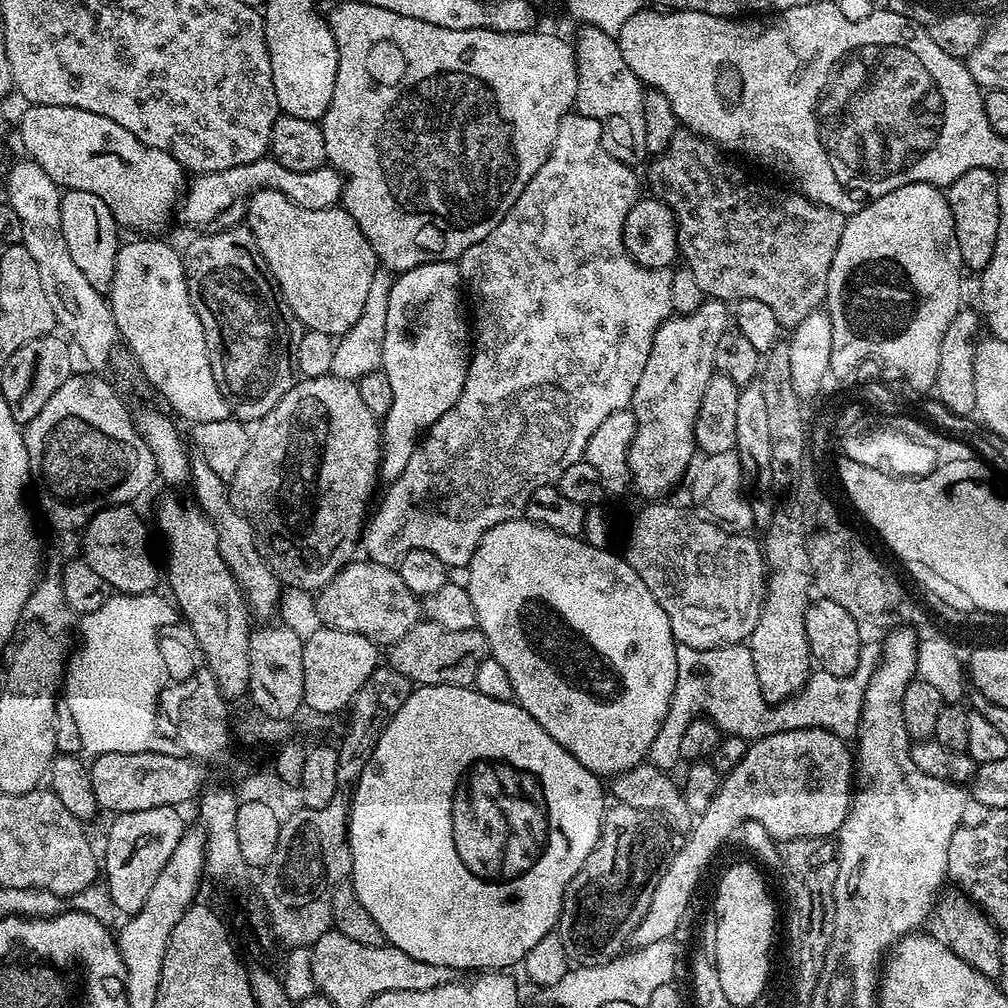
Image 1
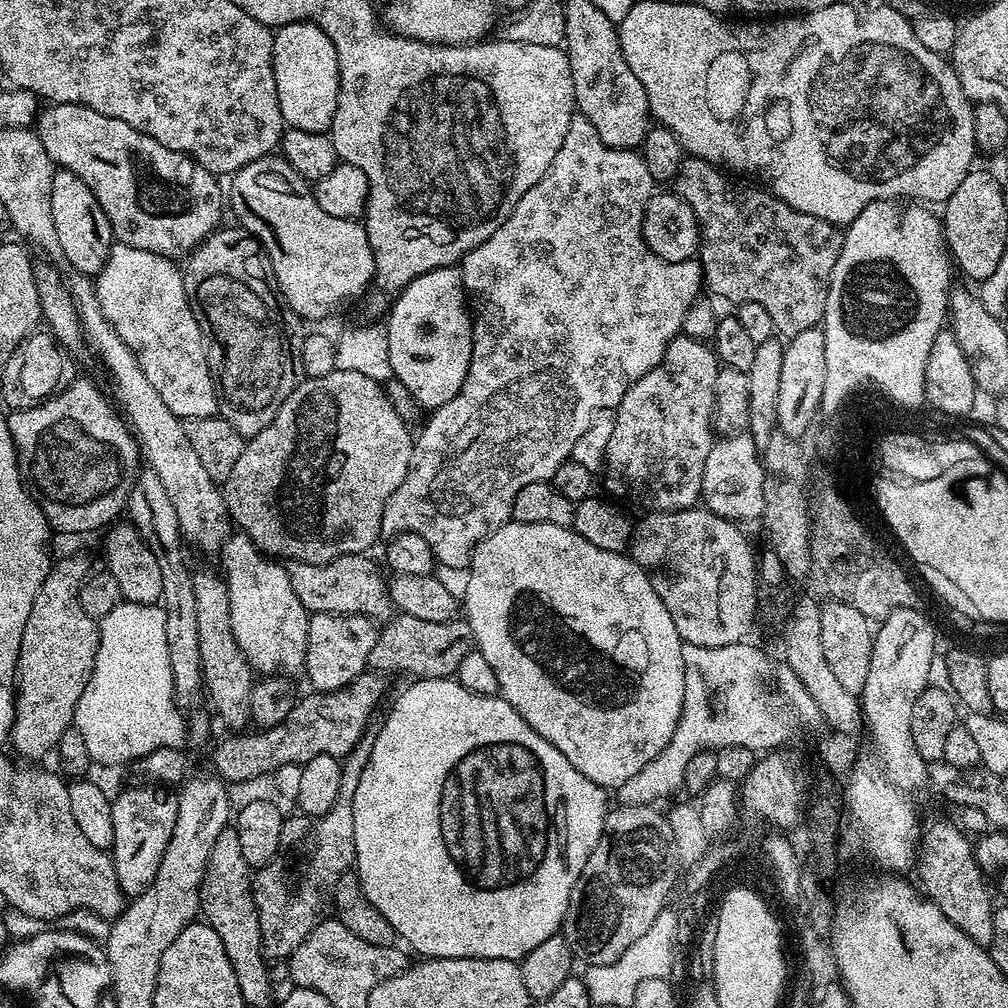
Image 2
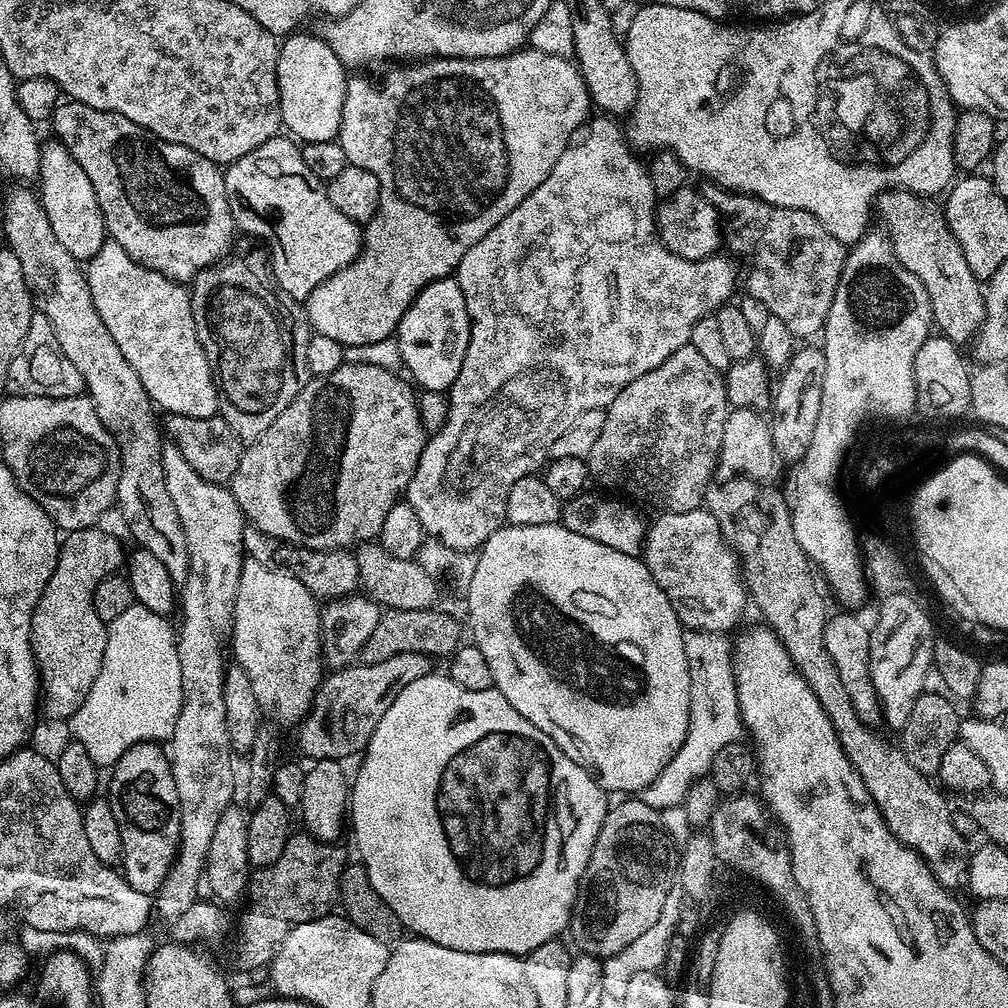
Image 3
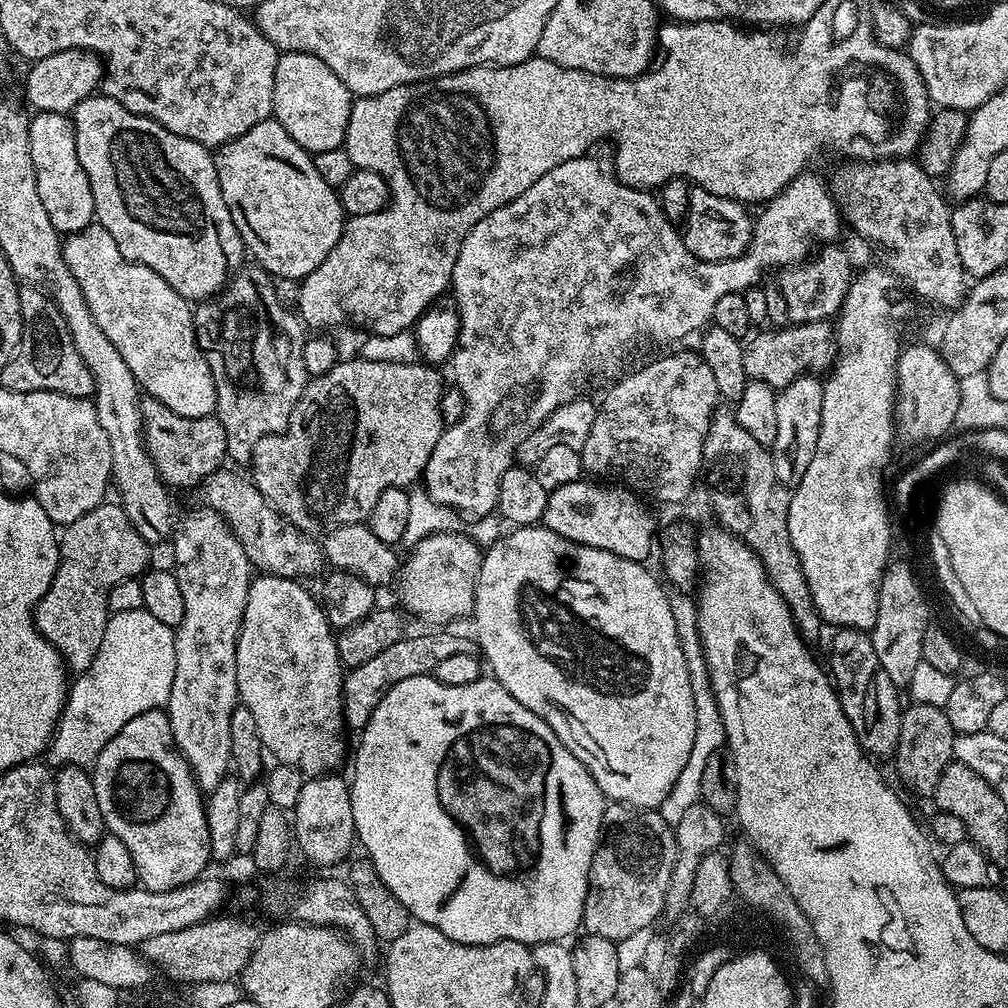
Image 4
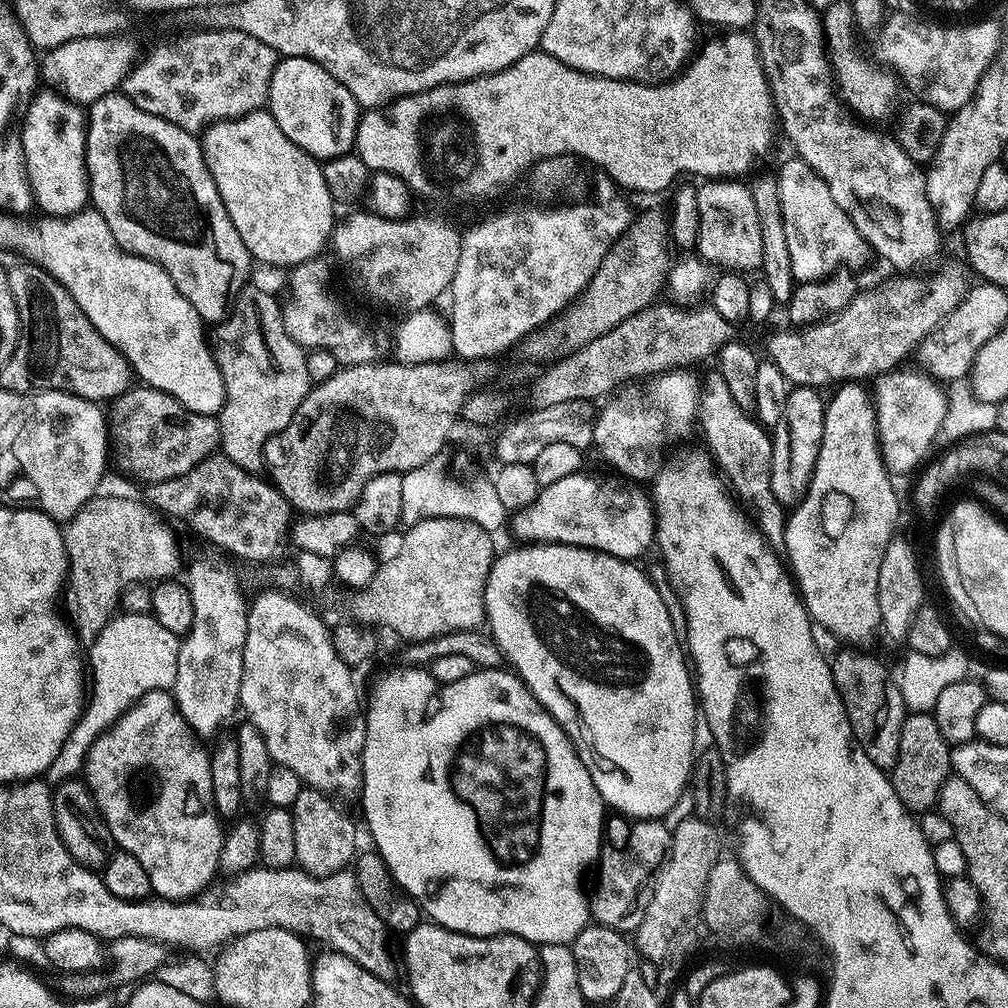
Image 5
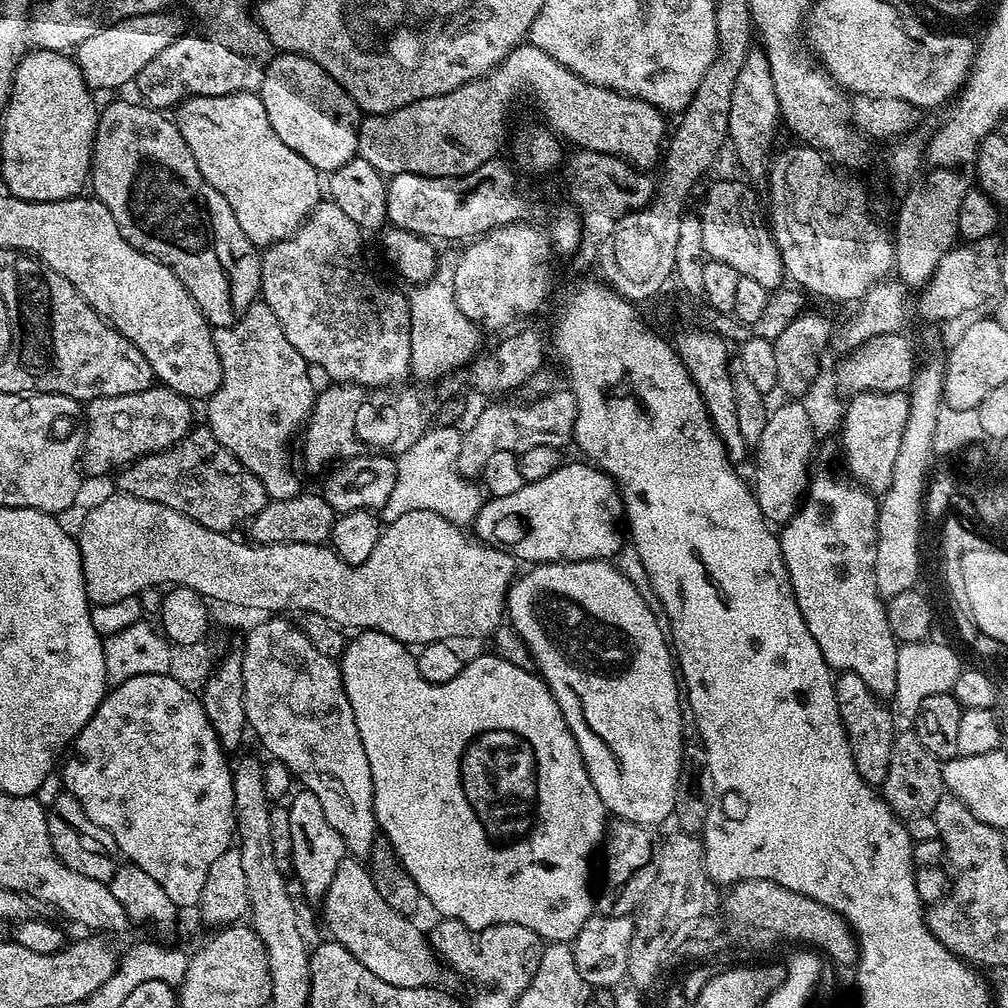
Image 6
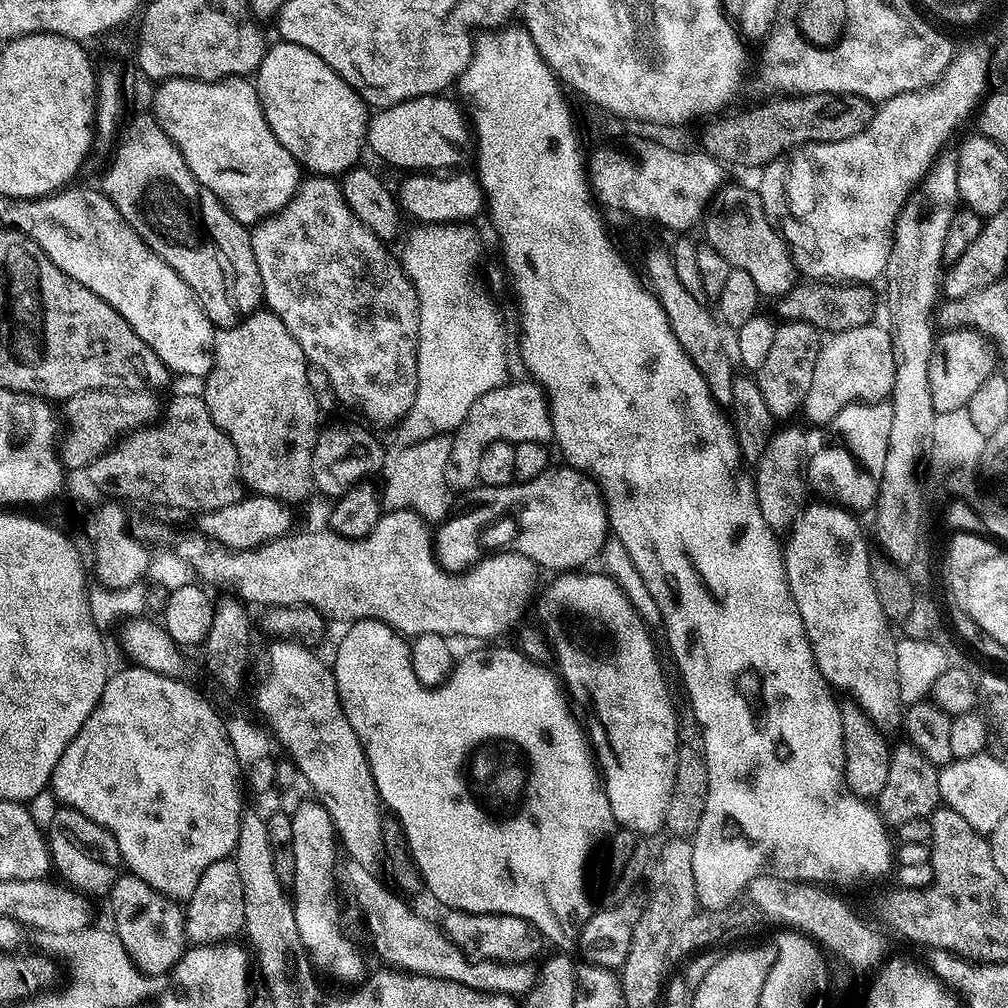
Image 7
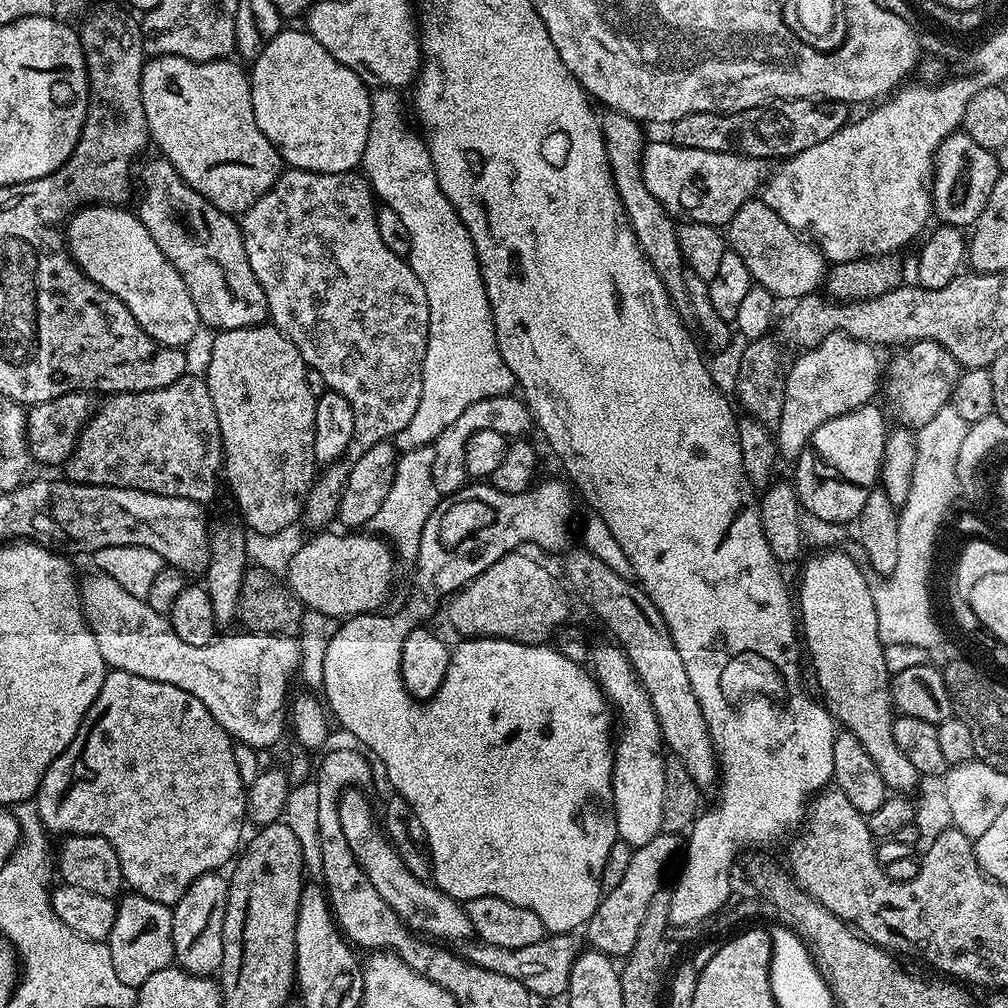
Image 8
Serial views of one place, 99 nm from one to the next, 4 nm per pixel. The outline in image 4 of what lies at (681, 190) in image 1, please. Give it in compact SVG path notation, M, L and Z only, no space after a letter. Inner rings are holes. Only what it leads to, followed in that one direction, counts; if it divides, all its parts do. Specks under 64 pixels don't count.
M836 246L821 247L824 249L807 262L792 262L779 269L780 293L782 298L786 298L788 319L792 324L831 321L843 306L854 279L854 267L851 258L842 249L832 247Z

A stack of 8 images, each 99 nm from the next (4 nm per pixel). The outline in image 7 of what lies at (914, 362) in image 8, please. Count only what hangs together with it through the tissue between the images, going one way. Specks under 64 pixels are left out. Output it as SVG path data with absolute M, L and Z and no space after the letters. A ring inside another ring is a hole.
M954 328L944 330L944 333L937 335L932 342L932 353L928 359L928 389L930 390L930 398L936 413L949 412L950 410L958 410L959 408L967 408L970 398L974 396L974 390L978 390L978 386L993 375L992 354L988 350L987 341L979 332L974 332L969 328Z

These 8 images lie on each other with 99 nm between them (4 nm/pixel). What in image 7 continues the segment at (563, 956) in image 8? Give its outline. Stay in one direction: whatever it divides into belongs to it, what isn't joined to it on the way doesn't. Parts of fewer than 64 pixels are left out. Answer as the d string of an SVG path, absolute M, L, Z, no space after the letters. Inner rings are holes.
M348 860L345 865L342 872L348 875L348 884L368 918L368 928L376 942L376 952L388 963L385 965L418 976L434 976L458 982L479 992L500 992L513 998L523 997L536 985L538 968L535 963L508 964L502 960L477 960L467 956L437 921L435 924L434 921L419 916L404 901L407 899L403 895L397 894L387 883L384 885L375 876L372 868L358 866L358 862L353 860Z

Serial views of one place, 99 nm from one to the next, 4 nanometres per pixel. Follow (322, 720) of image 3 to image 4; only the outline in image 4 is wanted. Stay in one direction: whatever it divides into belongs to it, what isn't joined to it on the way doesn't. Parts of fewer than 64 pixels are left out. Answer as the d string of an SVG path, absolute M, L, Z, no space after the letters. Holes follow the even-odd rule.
M424 630L421 636L405 634L401 640L394 642L394 646L386 646L382 654L370 658L370 662L362 662L362 666L347 669L344 678L344 723L349 729L363 730L370 714L382 702L382 698L398 682L415 676L427 676L435 673L445 658L454 654L477 655L478 645L471 635L459 636L456 632L448 630Z

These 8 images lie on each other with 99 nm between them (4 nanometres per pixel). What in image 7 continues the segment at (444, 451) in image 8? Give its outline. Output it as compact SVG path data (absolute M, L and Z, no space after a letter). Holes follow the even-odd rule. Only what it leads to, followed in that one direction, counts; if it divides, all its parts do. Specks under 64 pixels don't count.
M531 378L515 384L509 382L482 394L466 414L466 418L451 433L449 460L445 464L445 480L451 491L463 494L478 481L478 462L491 444L505 440L510 445L538 442L547 445L552 440L552 419L548 413L548 397L543 388Z

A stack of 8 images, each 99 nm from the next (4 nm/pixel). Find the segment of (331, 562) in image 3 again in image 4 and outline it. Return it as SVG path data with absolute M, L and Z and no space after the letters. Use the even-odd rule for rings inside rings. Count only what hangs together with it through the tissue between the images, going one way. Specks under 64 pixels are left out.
M221 470L201 480L198 491L203 507L214 510L232 527L233 534L242 542L246 558L253 569L270 576L281 576L287 580L323 573L326 568L324 550L315 535L298 531L274 505L257 490L247 475Z

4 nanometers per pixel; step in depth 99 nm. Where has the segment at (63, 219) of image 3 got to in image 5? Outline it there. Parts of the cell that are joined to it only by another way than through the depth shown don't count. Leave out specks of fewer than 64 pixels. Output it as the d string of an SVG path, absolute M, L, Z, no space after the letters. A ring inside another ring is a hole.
M43 90L37 91L33 95L32 99L28 101L27 108L22 113L22 127L20 130L20 141L24 147L24 161L26 162L26 170L28 171L28 181L32 187L32 199L35 207L39 209L41 213L50 216L73 216L75 212L83 212L86 205L90 200L90 193L88 191L88 163L84 155L86 154L86 138L88 137L88 126L86 123L86 112L79 104L73 104L67 96L63 96L56 90Z

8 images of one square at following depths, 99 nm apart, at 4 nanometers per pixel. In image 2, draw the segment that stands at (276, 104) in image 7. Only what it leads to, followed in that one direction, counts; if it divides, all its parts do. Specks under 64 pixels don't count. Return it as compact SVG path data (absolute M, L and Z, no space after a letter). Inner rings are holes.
M301 22L298 24L288 24L275 33L272 42L272 65L274 66L274 78L276 79L276 89L278 90L278 102L280 103L280 113L284 115L285 125L311 132L323 132L331 125L334 114L336 113L336 99L340 93L340 63L336 57L336 47L330 42L330 38L322 29L311 22Z

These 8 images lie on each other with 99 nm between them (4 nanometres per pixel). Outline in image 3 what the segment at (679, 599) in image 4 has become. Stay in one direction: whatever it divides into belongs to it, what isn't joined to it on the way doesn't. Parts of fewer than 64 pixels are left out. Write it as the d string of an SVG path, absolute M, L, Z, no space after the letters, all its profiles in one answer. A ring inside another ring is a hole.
M685 631L684 649L690 670L690 726L678 754L674 754L674 758L666 762L662 774L644 788L642 799L646 806L657 810L679 809L690 786L711 773L714 754L718 754L722 746L730 746L730 742L745 739L746 729L738 706L736 671L732 668L734 644L728 639L719 632Z

